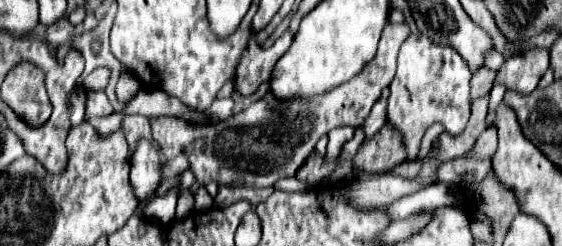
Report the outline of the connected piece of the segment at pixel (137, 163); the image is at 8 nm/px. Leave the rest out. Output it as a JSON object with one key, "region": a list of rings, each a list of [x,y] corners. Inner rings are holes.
{"region":[[[141,139],[137,145],[137,151],[133,153],[133,171],[131,171],[131,183],[137,191],[137,197],[141,201],[155,195],[157,187],[163,181],[163,169],[165,161],[161,159],[159,151],[153,143]]]}

